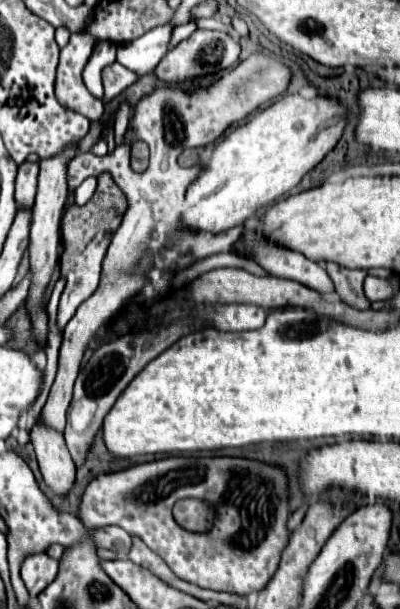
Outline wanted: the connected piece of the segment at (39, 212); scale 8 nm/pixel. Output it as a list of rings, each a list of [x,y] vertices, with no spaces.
[[[69,143],[59,153],[55,153],[53,157],[39,161],[39,187],[37,187],[37,199],[33,205],[31,241],[29,241],[33,285],[31,285],[31,291],[29,291],[25,305],[27,305],[31,321],[33,321],[33,331],[41,343],[47,341],[47,311],[41,307],[43,291],[45,291],[45,285],[49,283],[49,277],[51,277],[53,267],[57,263],[57,257],[59,257],[59,219],[61,219],[61,209],[65,205],[65,199],[67,199],[67,165],[75,157],[75,153],[77,153],[75,143]]]

